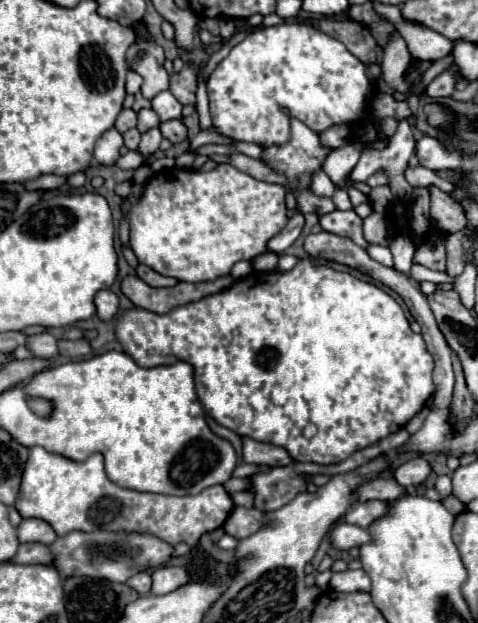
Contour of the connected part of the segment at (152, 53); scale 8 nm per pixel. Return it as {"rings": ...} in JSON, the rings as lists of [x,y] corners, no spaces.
{"rings":[[[135,41],[127,51],[129,69],[143,77],[141,93],[147,99],[169,89],[169,73],[163,69],[163,61],[163,49],[155,41]]]}

